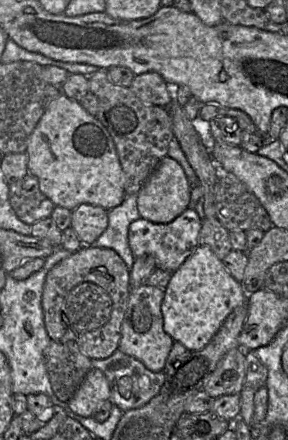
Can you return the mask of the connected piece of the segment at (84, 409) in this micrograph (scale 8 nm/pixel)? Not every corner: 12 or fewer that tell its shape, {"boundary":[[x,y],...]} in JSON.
{"boundary":[[88,371],[67,402],[81,417],[92,417],[110,398],[107,378]]}

